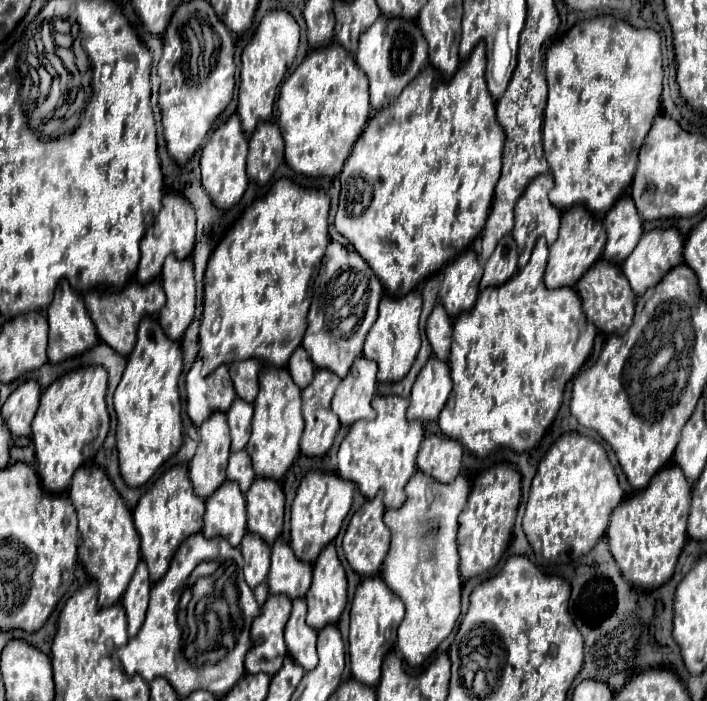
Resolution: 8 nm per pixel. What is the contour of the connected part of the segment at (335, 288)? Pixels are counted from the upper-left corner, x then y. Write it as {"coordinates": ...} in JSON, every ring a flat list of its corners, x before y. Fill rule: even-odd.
{"coordinates":[[338,242,328,244,328,250,322,258,320,274,314,280,312,306,308,310,308,330,302,340,302,346,308,352,308,356,312,358,312,362,316,364,316,368,326,368,326,370,338,374,340,378,344,378,348,374,354,358,362,354,364,336,368,334,370,326,374,324,374,320,378,316,378,302,382,298,382,292,384,290,382,290,380,280,376,280,376,274,372,272,372,268,368,268,368,262,360,254,356,254,356,250,350,250],[362,298,364,298,364,312,362,312,360,322,352,330,352,334,348,338,336,336,334,324,348,318,352,314,354,306]]}

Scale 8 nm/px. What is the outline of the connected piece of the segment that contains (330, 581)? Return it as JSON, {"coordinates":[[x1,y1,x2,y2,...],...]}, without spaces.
{"coordinates":[[330,542,322,552,320,556,316,558,314,562,314,578,312,578,312,586,306,594,306,604,308,604,308,624,316,630,322,630,326,624,336,624,344,606,346,606,346,600,348,600,348,592,346,592,346,572,342,568,342,562,338,560,338,554,336,554,336,548,334,548,334,542]]}

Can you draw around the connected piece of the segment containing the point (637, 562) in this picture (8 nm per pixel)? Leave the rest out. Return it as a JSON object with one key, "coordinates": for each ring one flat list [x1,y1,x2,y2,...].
{"coordinates":[[670,464,652,476,648,488,624,498,610,516,608,544,624,578,642,590,662,586,674,574,676,560,688,540,686,518,690,508,690,484,680,466]]}

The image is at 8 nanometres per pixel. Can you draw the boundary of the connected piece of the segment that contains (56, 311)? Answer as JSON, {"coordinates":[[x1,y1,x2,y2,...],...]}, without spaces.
{"coordinates":[[60,280,54,300,48,306,48,324,50,324,50,332,48,332,48,362,62,362,68,356,76,356,82,354,84,350,92,348,98,342,98,334,96,334,96,326,84,306,82,294,76,292,68,280]]}

